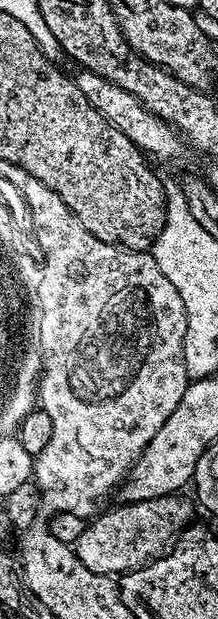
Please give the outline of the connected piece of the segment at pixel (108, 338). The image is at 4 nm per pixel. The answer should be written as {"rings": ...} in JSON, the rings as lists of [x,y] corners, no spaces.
{"rings":[[[21,171],[16,188],[27,208],[27,219],[33,222],[33,235],[37,238],[36,246],[42,247],[46,254],[46,269],[43,276],[45,284],[41,283],[39,287],[43,301],[43,322],[40,324],[37,342],[41,355],[39,407],[40,410],[47,413],[47,417],[51,417],[51,441],[47,445],[47,449],[43,449],[43,453],[39,453],[35,457],[33,473],[37,477],[46,475],[53,482],[49,487],[49,491],[53,495],[45,495],[43,499],[44,506],[49,506],[50,512],[86,513],[85,511],[91,510],[112,487],[114,490],[120,484],[126,473],[133,468],[134,461],[141,456],[143,449],[151,441],[151,437],[155,437],[155,433],[159,433],[159,429],[163,429],[163,421],[167,421],[167,417],[171,417],[171,413],[175,413],[175,405],[179,405],[179,401],[183,401],[183,393],[189,388],[191,382],[185,368],[187,313],[183,309],[183,297],[179,297],[175,285],[171,285],[171,281],[167,281],[163,269],[159,269],[159,265],[155,265],[149,251],[127,251],[123,247],[118,247],[116,243],[99,241],[99,237],[90,233],[79,221],[79,217],[75,217],[75,213],[71,213],[71,209],[67,209],[63,197],[59,197],[59,193],[47,189],[47,185],[43,185],[43,181],[39,181],[39,177],[33,177],[31,173]]]}

